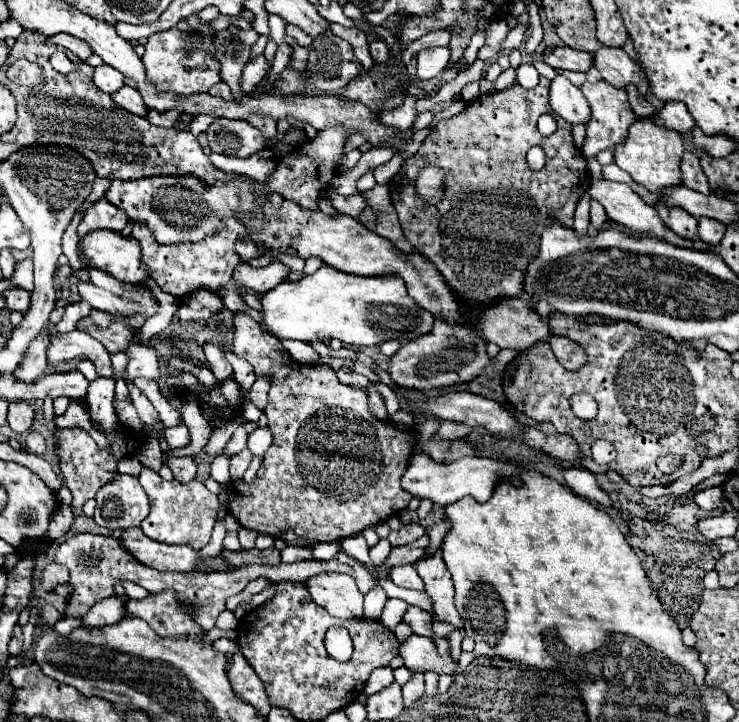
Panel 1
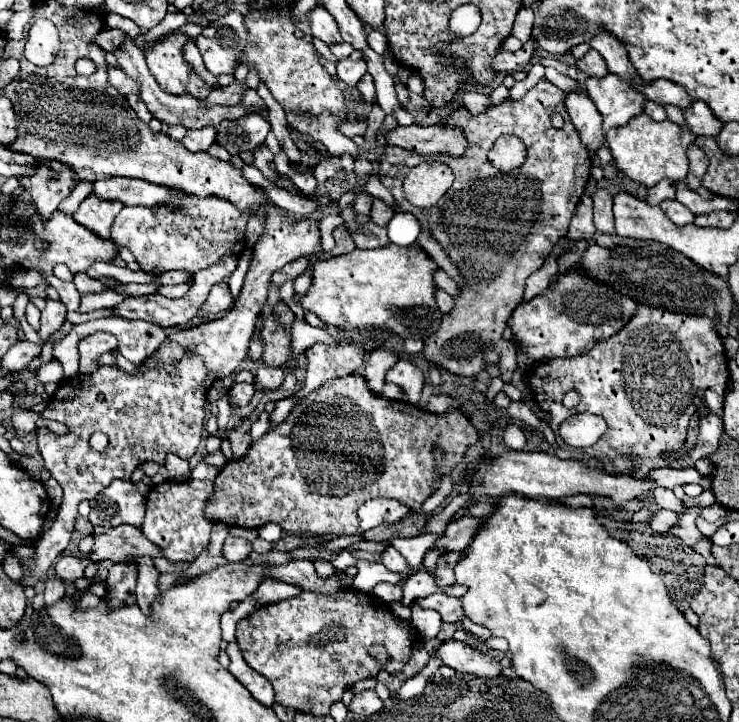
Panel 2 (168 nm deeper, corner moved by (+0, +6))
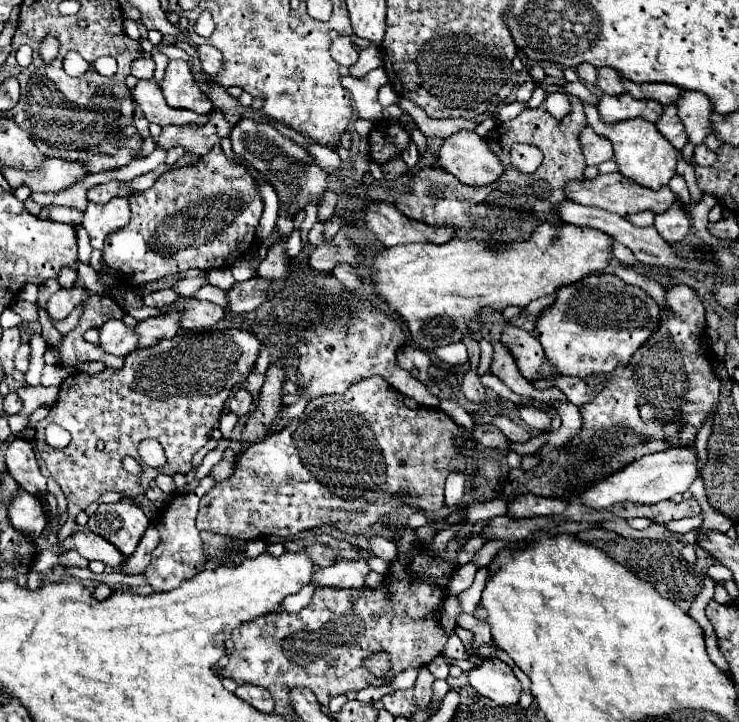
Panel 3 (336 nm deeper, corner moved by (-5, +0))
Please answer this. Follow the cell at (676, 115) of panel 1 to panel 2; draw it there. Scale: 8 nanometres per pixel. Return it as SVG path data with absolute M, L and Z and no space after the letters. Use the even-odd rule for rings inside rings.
M693 101L691 109L683 111L685 121L689 123L689 129L695 135L719 135L723 121L719 121L703 101Z

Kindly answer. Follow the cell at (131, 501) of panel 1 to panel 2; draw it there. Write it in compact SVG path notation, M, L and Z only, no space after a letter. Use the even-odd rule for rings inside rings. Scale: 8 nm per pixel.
M113 481L95 501L91 501L89 523L103 527L141 527L145 517L145 497L131 481Z

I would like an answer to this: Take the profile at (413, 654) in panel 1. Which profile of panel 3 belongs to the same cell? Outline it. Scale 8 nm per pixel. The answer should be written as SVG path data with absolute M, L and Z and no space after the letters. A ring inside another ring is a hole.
M482 659L468 671L468 683L498 705L512 705L520 699L520 681L500 659Z

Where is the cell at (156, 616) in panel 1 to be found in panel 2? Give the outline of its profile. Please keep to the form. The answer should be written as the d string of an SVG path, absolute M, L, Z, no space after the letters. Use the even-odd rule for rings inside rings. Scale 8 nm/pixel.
M139 557L137 561L139 567L139 579L137 579L137 605L141 607L143 613L151 611L151 603L157 599L159 589L157 589L157 579L159 573L155 571L155 565L151 557Z

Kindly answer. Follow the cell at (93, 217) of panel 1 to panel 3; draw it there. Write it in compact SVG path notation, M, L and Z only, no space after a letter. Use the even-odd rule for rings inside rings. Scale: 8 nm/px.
M112 199L106 205L88 203L82 225L90 235L94 249L102 249L104 241L116 229L122 229L130 221L130 207L126 199Z

